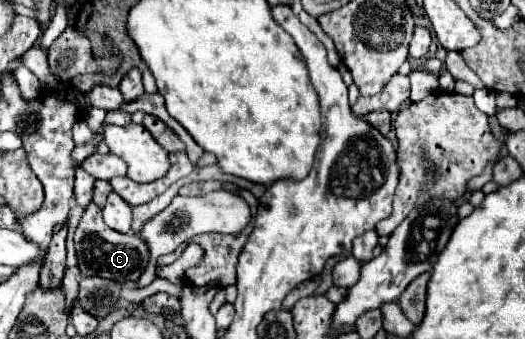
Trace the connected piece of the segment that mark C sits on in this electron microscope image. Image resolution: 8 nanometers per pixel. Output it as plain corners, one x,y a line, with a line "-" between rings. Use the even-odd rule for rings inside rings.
94,202
86,206
80,218
80,224
74,234
74,244
78,252
78,266
84,276
102,276
116,282
138,280
144,268
148,266
148,258
150,258
150,252
144,240
136,234
120,234
108,228
102,220
102,210

